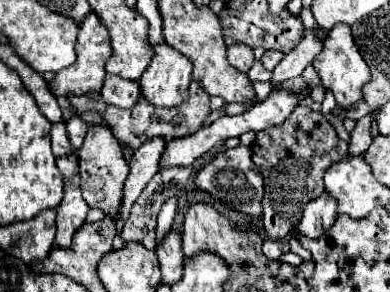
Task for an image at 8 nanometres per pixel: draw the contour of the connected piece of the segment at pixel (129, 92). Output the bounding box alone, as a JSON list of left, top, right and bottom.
[100,74,140,108]

